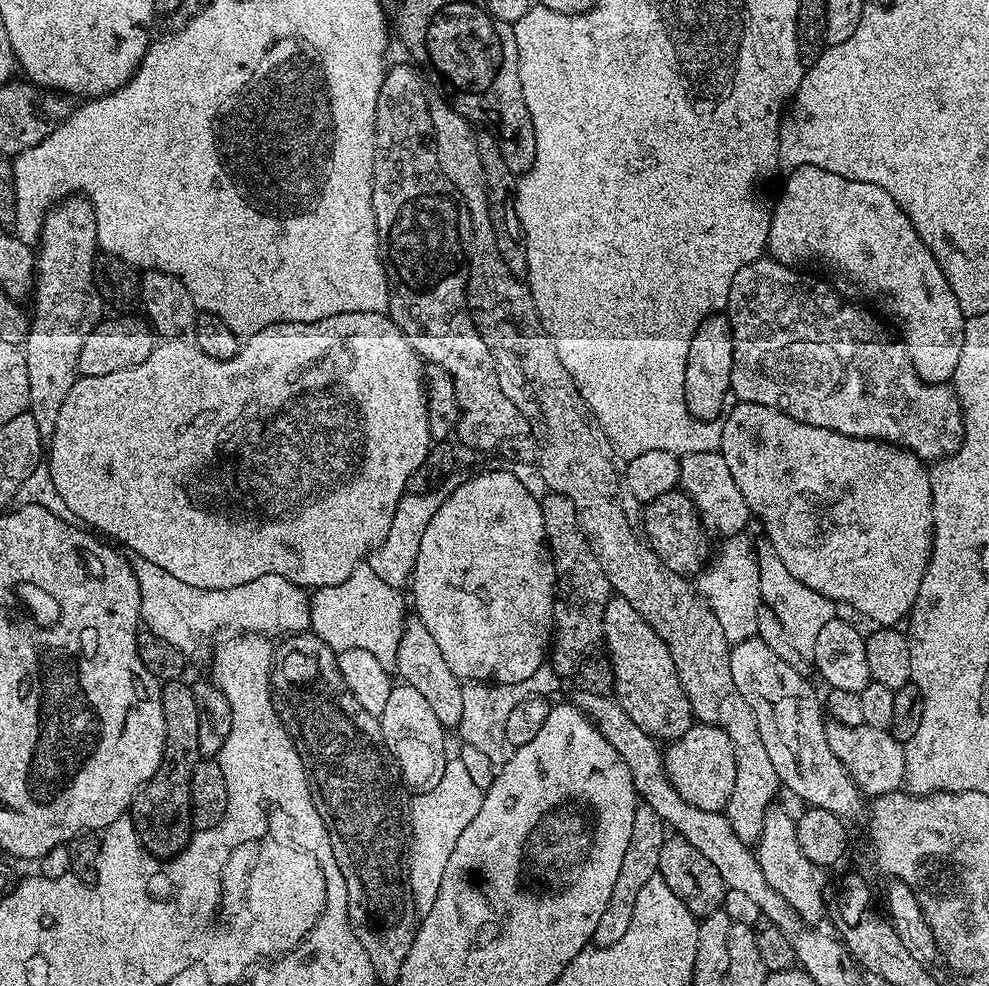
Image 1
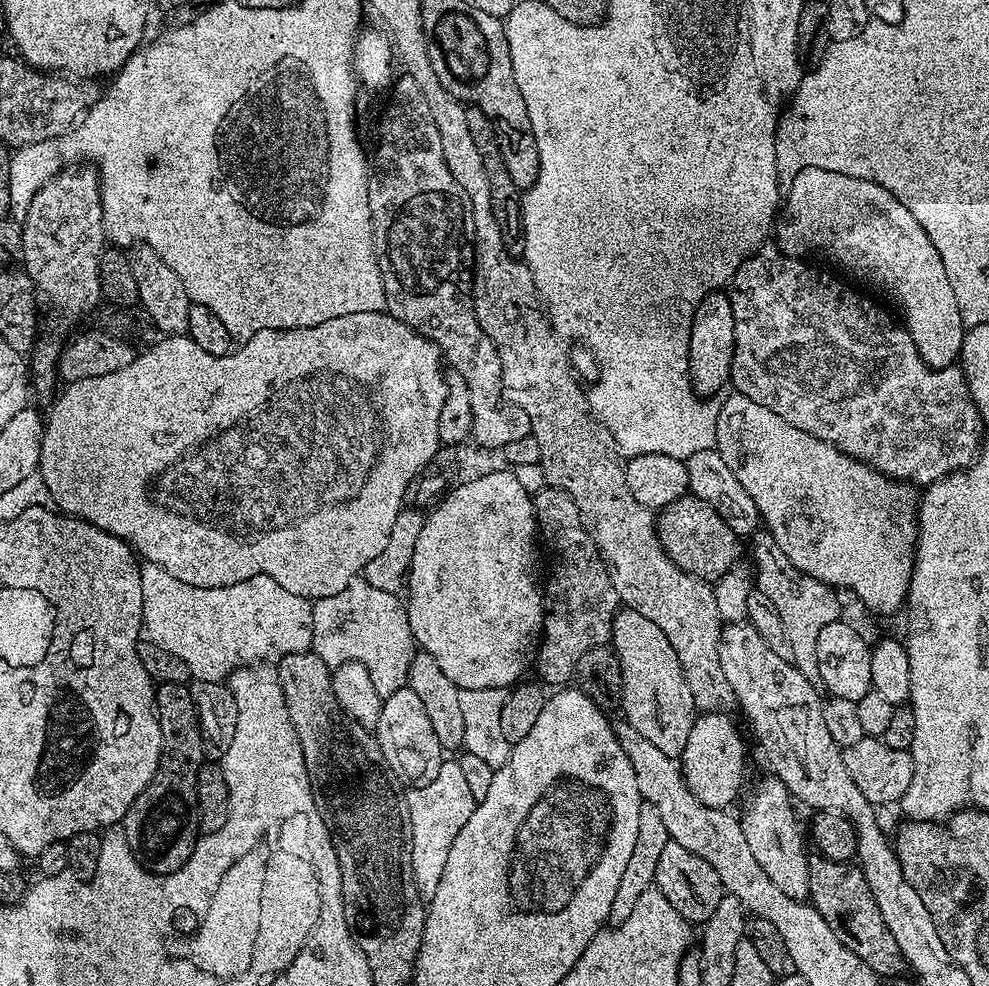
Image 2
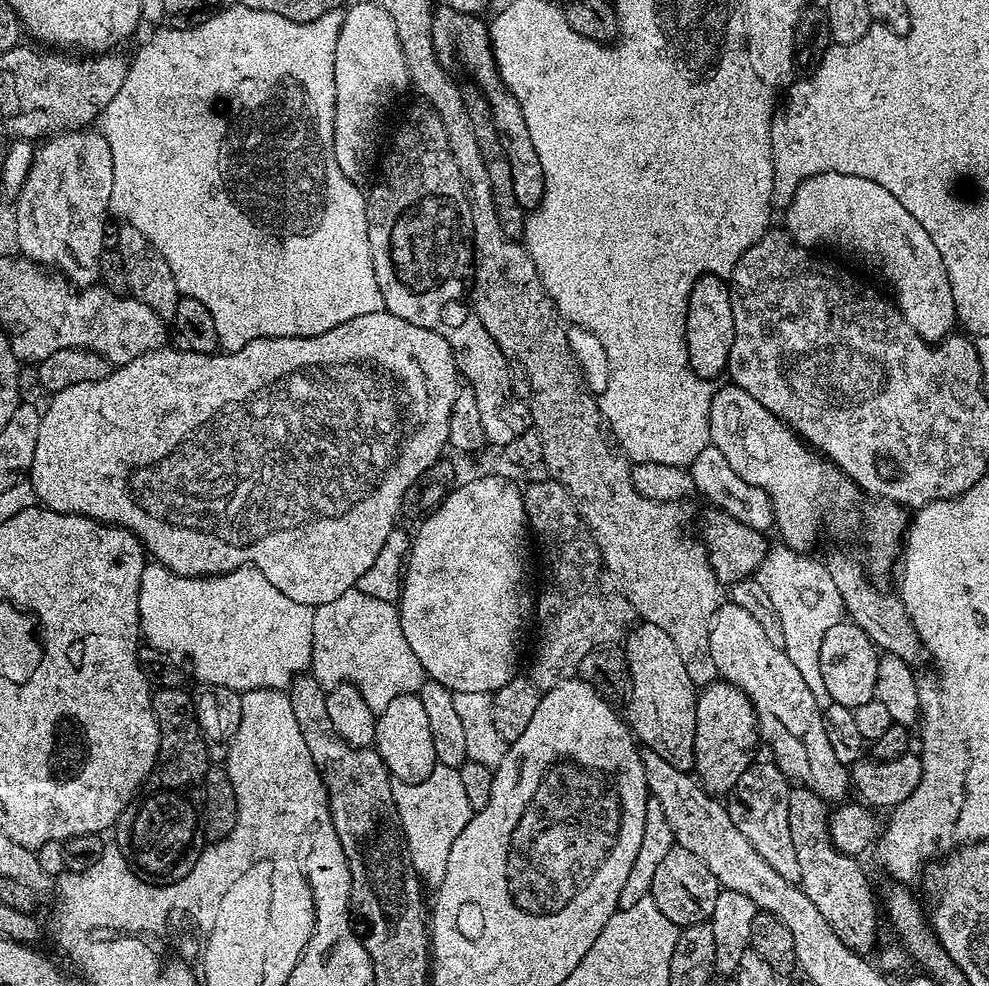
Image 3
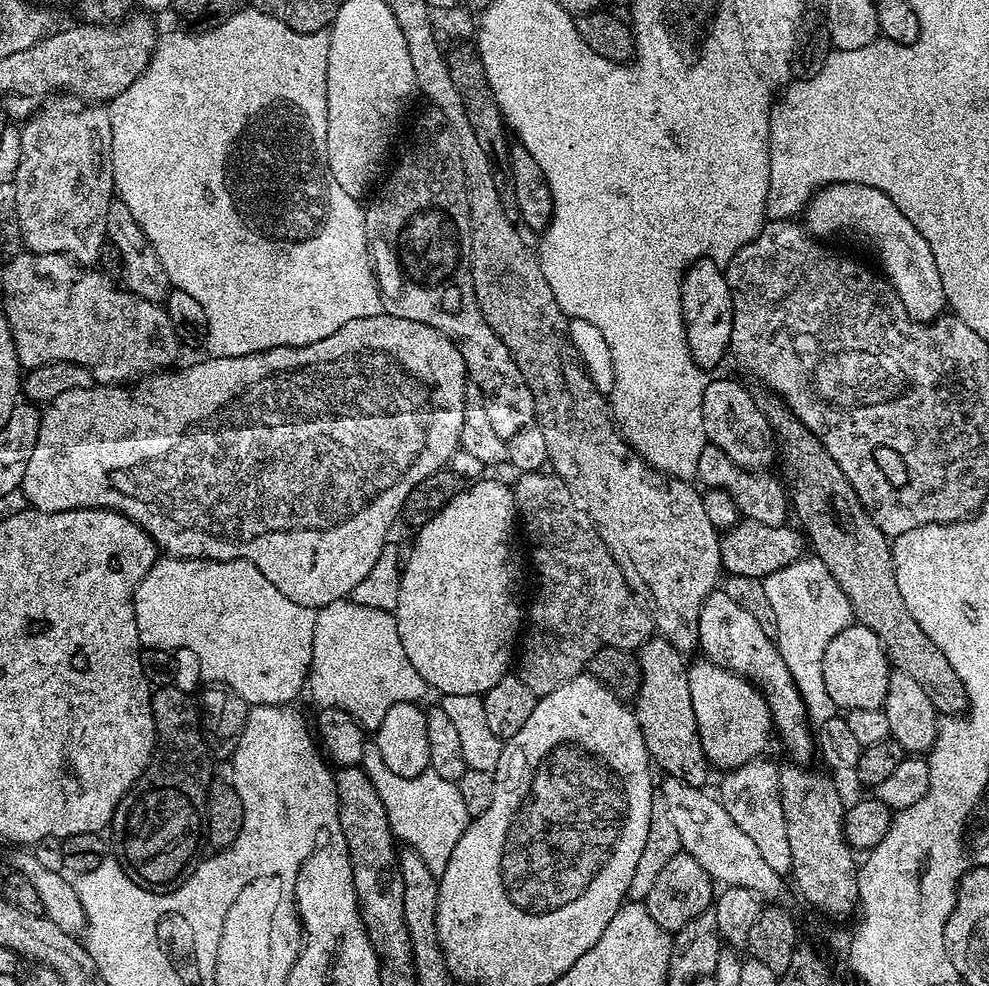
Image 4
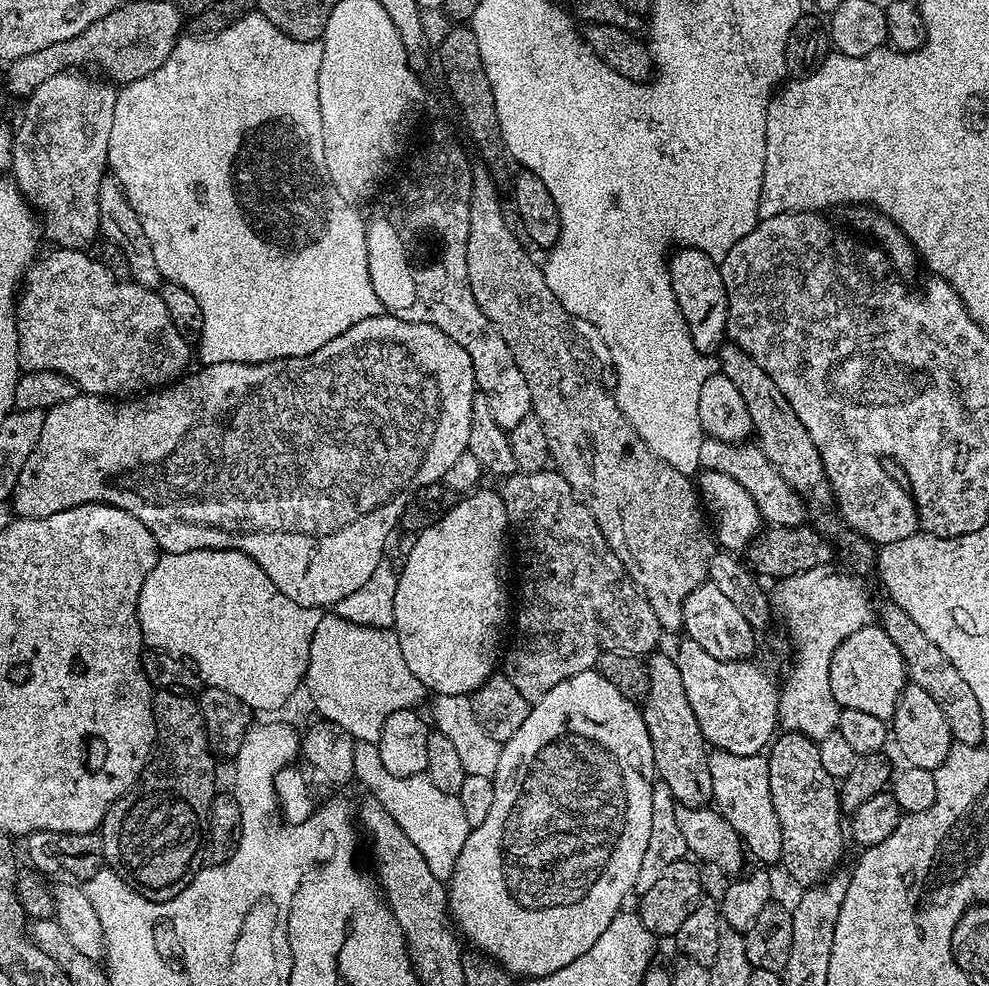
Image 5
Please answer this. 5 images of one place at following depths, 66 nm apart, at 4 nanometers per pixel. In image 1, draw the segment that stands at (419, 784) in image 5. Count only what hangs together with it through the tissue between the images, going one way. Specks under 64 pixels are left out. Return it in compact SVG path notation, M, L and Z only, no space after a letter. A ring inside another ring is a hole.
M458 758L449 759L438 786L428 788L425 792L416 792L411 797L408 818L412 822L412 838L410 841L410 867L408 881L412 887L412 897L417 917L430 914L430 906L434 906L434 898L438 898L438 886L442 886L442 874L446 870L446 862L462 830L474 822L474 814L478 814L478 806L482 806L484 792L470 778L466 766Z

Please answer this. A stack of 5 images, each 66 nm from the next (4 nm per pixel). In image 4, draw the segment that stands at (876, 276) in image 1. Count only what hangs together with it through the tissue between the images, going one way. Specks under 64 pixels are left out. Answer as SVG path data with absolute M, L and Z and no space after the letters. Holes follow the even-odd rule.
M827 184L812 193L802 213L802 223L817 238L853 236L862 247L869 248L880 263L879 271L892 285L912 320L931 322L945 315L948 299L938 278L938 262L934 262L930 244L882 190L865 184Z

